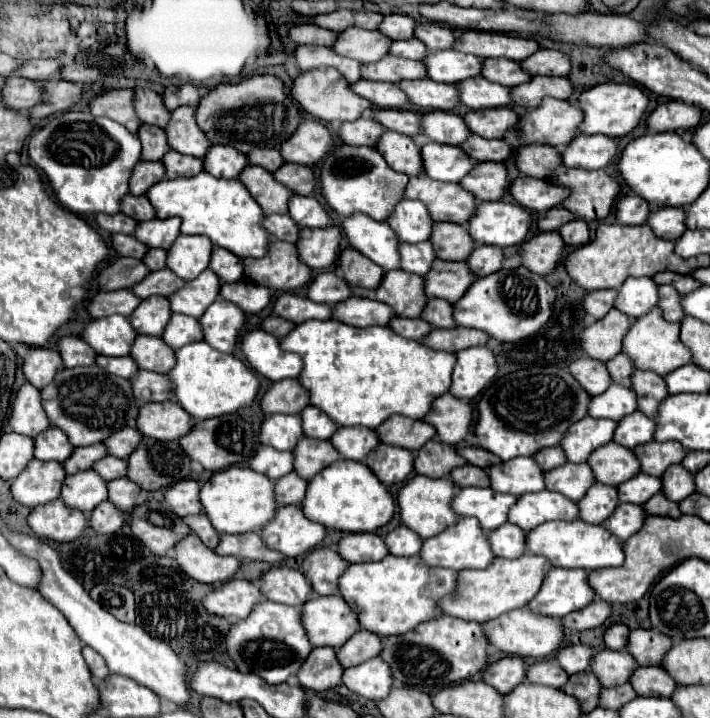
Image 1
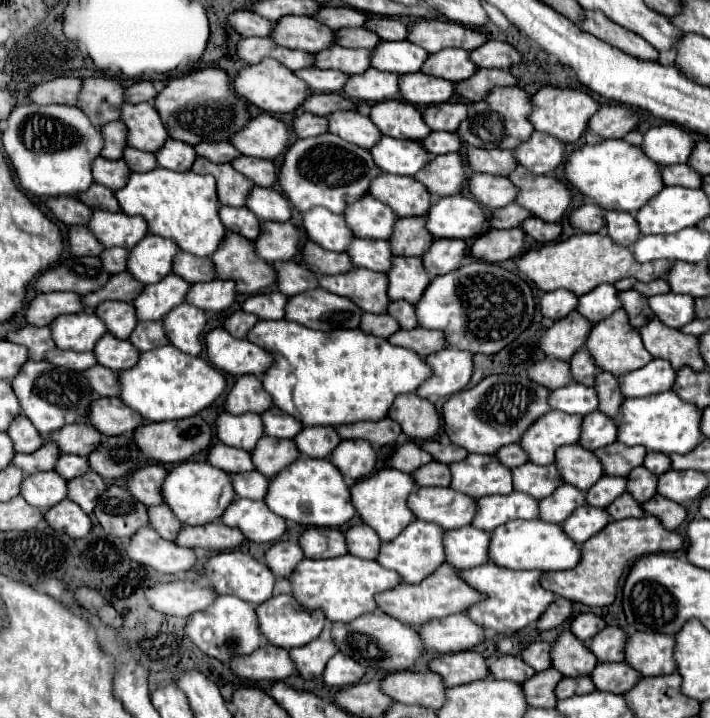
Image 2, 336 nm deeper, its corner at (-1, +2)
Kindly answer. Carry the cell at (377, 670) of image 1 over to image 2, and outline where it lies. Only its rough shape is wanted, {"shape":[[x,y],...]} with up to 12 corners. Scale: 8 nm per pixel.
{"shape":[[335,653],[323,671],[329,687],[347,687],[363,677],[363,667]]}

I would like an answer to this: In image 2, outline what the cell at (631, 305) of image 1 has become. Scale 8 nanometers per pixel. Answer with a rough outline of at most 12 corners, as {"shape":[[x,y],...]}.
{"shape":[[603,283],[579,297],[577,313],[591,323],[619,307],[617,289]]}

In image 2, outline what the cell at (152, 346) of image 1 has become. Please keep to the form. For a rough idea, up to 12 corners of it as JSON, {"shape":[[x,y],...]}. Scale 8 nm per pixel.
{"shape":[[109,333],[95,343],[97,363],[111,371],[129,369],[139,351]]}

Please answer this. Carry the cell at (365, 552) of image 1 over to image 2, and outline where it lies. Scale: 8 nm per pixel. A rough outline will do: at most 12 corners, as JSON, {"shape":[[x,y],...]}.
{"shape":[[305,529],[299,545],[307,559],[347,553],[343,533]]}

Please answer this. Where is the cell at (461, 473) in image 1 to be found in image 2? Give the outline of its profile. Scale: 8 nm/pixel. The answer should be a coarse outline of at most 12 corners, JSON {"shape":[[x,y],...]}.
{"shape":[[431,461],[415,469],[419,487],[447,487],[449,467]]}

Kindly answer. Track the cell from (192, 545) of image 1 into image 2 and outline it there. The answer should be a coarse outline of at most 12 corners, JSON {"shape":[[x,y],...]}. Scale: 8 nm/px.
{"shape":[[151,527],[127,545],[131,561],[161,573],[185,573],[193,549],[163,541]]}

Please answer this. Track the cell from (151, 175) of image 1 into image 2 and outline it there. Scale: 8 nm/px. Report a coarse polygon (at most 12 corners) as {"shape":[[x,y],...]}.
{"shape":[[97,157],[91,163],[93,181],[111,191],[127,185],[123,159]]}

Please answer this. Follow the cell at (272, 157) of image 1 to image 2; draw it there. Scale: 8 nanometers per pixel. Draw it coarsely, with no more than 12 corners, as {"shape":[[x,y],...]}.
{"shape":[[227,141],[199,143],[197,155],[213,163],[229,163],[241,155]]}

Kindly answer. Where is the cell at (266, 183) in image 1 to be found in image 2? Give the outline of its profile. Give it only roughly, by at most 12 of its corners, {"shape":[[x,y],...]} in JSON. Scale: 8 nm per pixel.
{"shape":[[197,157],[193,173],[211,173],[219,205],[243,207],[253,183],[231,163]]}

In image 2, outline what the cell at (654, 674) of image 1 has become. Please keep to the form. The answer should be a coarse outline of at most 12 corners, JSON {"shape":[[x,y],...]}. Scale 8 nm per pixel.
{"shape":[[597,663],[599,691],[625,693],[641,675],[623,663]]}

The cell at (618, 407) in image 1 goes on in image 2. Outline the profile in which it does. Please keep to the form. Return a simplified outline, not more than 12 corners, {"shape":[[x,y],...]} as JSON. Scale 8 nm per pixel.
{"shape":[[569,383],[549,393],[557,411],[597,411],[593,387]]}

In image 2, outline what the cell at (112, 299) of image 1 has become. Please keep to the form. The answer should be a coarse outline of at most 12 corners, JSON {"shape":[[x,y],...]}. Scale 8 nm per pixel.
{"shape":[[41,293],[25,311],[45,327],[57,315],[85,311],[75,293]]}

